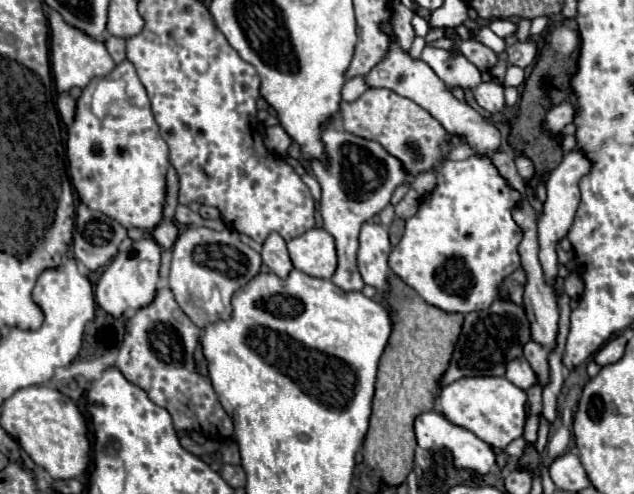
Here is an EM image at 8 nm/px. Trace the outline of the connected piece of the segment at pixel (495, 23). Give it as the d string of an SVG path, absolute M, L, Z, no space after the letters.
M493 19L493 21L489 21L489 27L491 27L491 31L495 35L499 35L503 39L517 31L517 25L513 21L509 21L509 19Z

